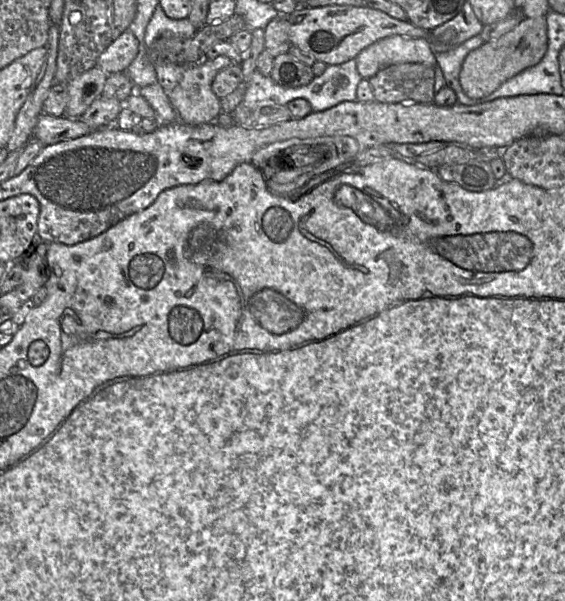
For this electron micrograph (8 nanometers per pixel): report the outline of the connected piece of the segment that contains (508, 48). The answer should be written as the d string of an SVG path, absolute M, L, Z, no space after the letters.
M545 16L523 18L504 35L484 42L469 52L462 63L459 82L470 98L482 98L499 88L505 81L523 70L536 65L544 56L548 45Z

